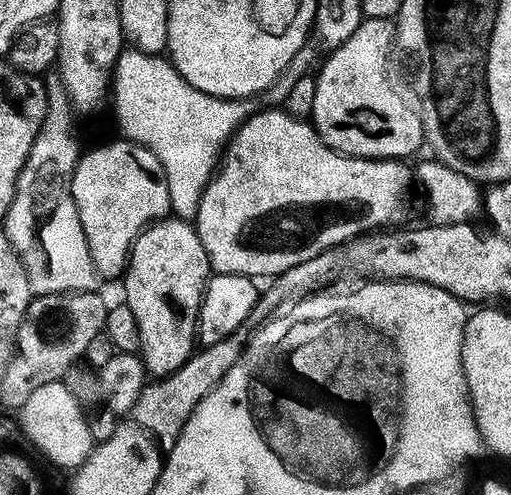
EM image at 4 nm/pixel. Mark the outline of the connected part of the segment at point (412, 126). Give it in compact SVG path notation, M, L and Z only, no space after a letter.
M363 18L360 29L356 29L356 33L352 33L352 37L348 37L348 41L344 41L344 45L333 48L329 52L330 55L326 59L326 64L322 67L322 72L317 72L316 75L316 101L314 102L314 113L312 122L314 129L317 131L326 144L334 151L339 151L342 155L355 155L358 159L401 159L403 161L409 160L409 155L414 155L418 150L423 150L424 136L422 134L422 118L419 117L413 110L410 104L406 104L407 96L397 91L396 88L390 84L390 75L386 72L386 58L391 58L394 51L394 28L395 24L388 19L368 19Z

